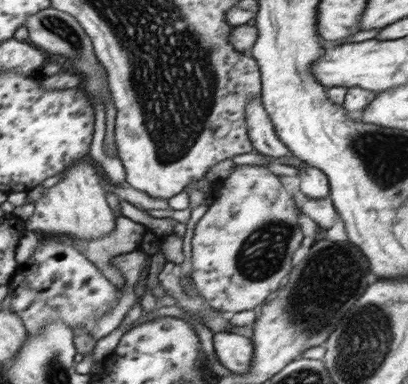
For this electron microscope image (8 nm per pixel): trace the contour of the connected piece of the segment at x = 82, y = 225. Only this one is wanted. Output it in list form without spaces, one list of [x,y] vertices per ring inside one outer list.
[[[89,159],[79,162],[71,166],[65,175],[63,181],[43,190],[43,196],[35,202],[35,213],[27,220],[28,230],[41,230],[53,236],[67,236],[85,242],[113,234],[117,230],[117,216],[107,200],[107,189],[93,162]]]

